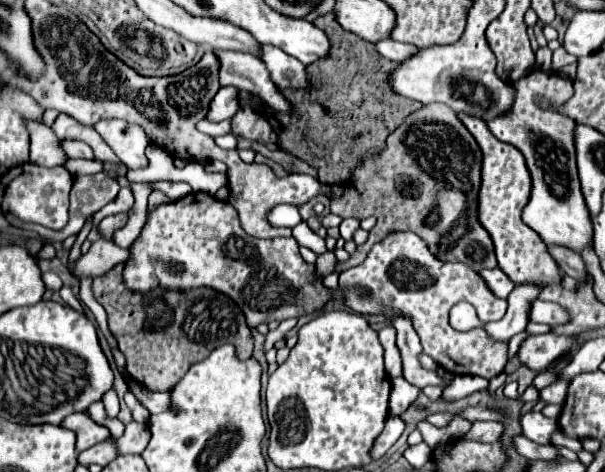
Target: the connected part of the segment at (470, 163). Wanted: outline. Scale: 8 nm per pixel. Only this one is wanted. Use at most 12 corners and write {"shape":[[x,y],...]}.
{"shape":[[439,102],[363,158],[329,210],[377,218],[443,262],[495,268],[479,146]]}

